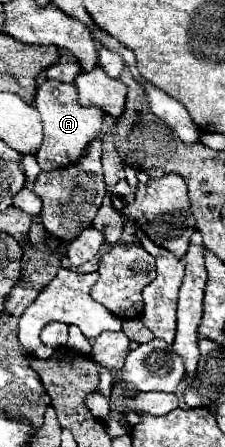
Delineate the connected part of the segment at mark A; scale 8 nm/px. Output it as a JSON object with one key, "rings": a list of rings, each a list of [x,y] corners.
{"rings":[[[47,79],[37,87],[33,107],[41,113],[45,139],[39,151],[35,153],[37,163],[43,171],[57,171],[77,163],[93,139],[103,135],[103,111],[97,107],[81,107],[77,103],[77,89],[71,83],[61,83]]]}

